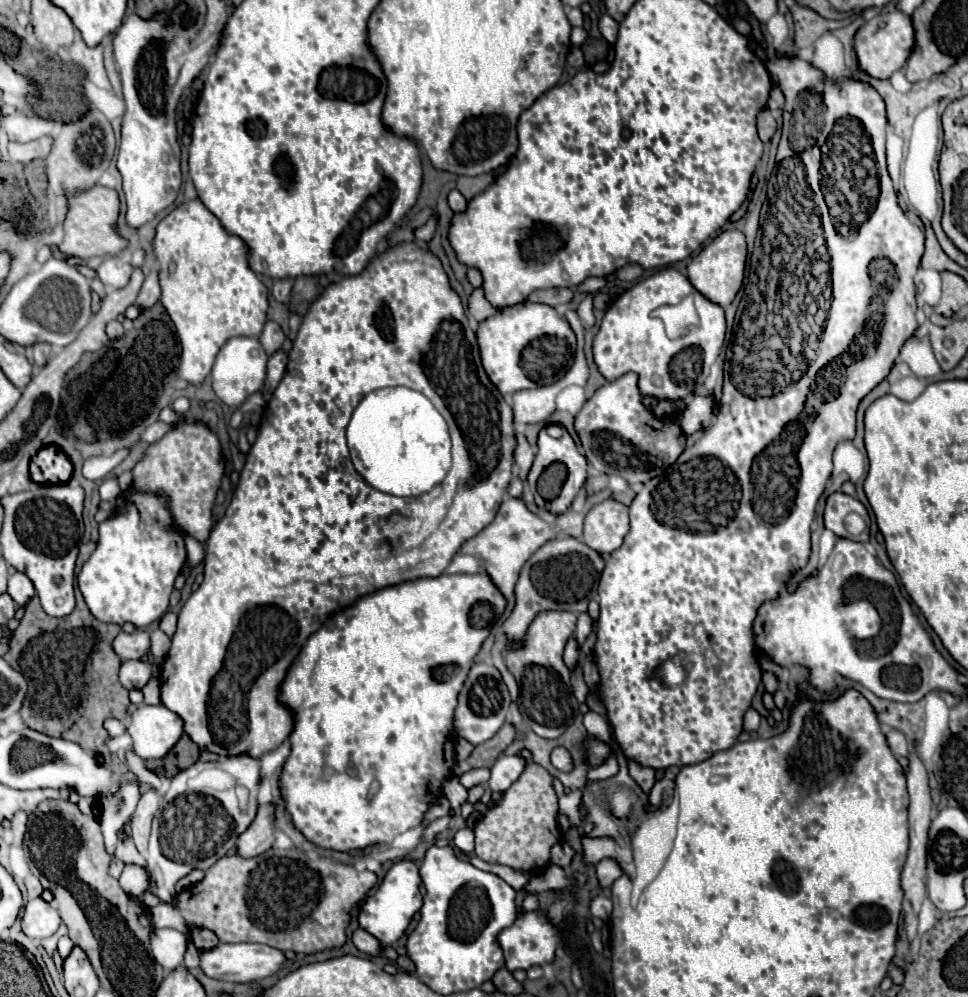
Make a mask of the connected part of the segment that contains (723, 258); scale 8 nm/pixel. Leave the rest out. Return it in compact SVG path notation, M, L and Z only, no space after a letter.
M726 230L720 236L716 236L708 246L704 246L698 256L692 258L692 262L688 264L688 280L708 300L726 308L742 286L744 268L746 268L746 238L740 230Z

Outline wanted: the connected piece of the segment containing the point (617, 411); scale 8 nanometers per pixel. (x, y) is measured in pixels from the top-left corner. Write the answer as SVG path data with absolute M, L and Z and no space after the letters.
M628 372L614 382L606 382L594 392L576 416L576 432L590 464L604 474L618 474L628 484L648 482L670 468L686 448L686 434L672 416L656 418L642 404L638 376Z

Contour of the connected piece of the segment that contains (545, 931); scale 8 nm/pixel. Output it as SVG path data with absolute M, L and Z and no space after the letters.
M522 910L516 918L516 922L508 928L504 928L498 934L498 944L504 950L504 958L506 958L506 968L508 970L528 970L530 966L546 966L550 962L554 962L556 956L556 946L558 946L558 928L554 924L550 924L550 920L546 918L546 914L542 910L534 910L534 912L526 912Z

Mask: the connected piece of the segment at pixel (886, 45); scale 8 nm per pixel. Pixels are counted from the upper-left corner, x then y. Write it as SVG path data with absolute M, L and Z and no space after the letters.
M892 10L886 14L890 14L890 16L876 16L876 18L868 20L856 32L856 38L854 38L858 64L864 72L868 72L874 78L890 78L896 70L900 70L904 66L904 62L910 56L912 46L914 46L912 18L900 10Z

